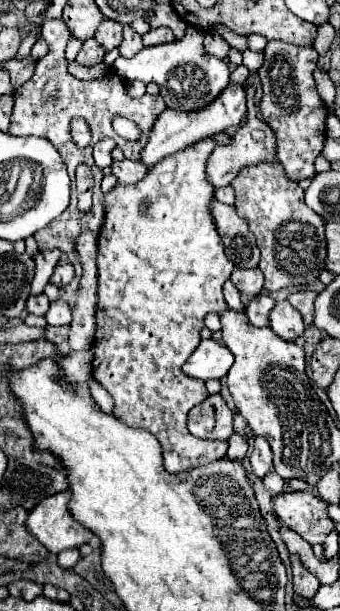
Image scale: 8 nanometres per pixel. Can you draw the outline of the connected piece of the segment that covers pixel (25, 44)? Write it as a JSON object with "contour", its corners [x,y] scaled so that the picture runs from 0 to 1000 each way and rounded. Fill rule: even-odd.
{"contour":[[[118,46],[112,52],[88,54],[74,64],[68,64],[56,82],[47,88],[50,97],[65,97],[91,87],[94,75],[103,72],[106,65],[121,59]]]}

